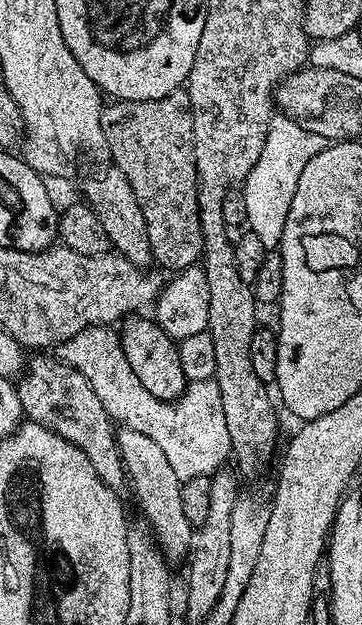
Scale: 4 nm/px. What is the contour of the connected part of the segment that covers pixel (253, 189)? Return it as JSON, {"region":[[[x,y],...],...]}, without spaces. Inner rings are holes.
{"region":[[[285,117],[271,118],[260,157],[240,187],[247,209],[245,226],[260,237],[266,248],[274,249],[281,244],[284,221],[288,221],[288,209],[292,209],[292,197],[296,197],[296,185],[300,185],[300,173],[304,173],[304,165],[308,165],[308,161],[327,146],[328,140],[323,135],[304,129],[296,121]]]}

